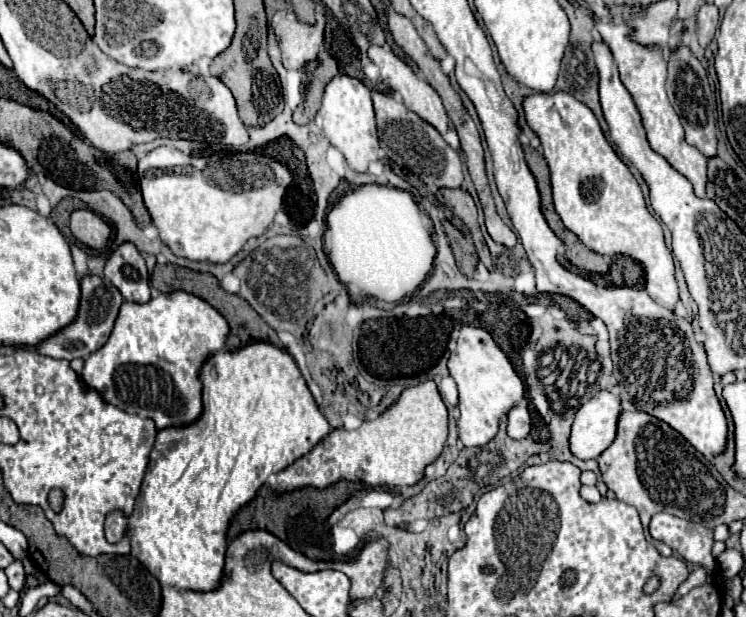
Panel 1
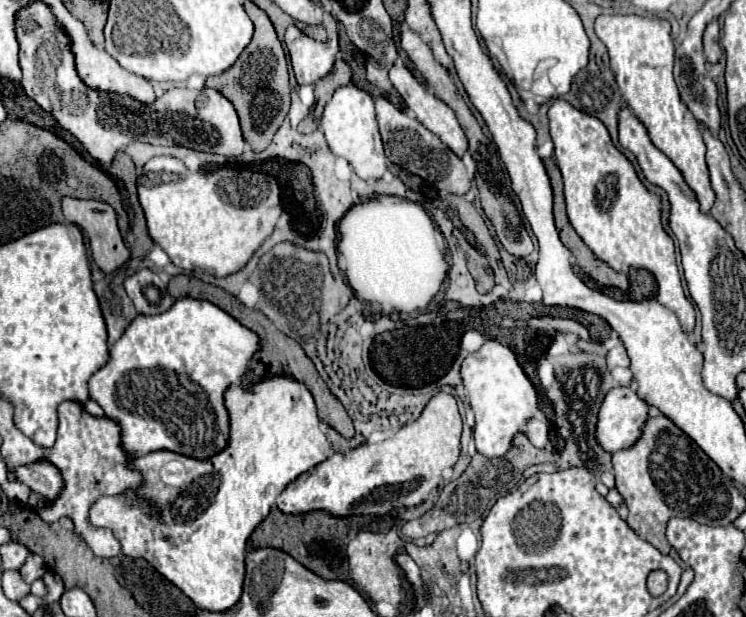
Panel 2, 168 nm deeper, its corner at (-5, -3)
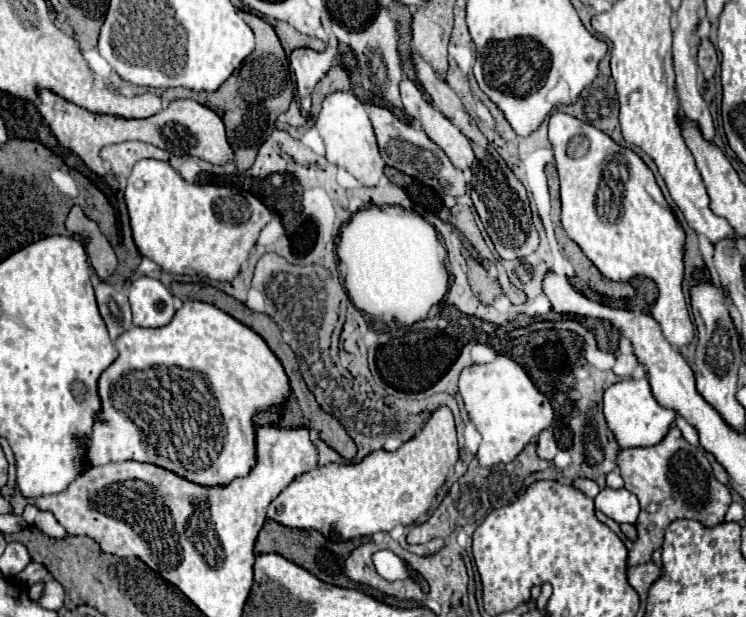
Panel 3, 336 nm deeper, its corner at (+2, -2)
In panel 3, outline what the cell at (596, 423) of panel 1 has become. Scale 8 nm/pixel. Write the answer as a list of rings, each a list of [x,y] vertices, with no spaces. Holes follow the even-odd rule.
[[[646,378],[640,380],[622,380],[606,388],[604,392],[604,418],[608,422],[610,432],[614,434],[614,440],[620,448],[632,448],[632,446],[654,446],[658,444],[664,434],[668,432],[676,412],[662,408],[652,392]]]

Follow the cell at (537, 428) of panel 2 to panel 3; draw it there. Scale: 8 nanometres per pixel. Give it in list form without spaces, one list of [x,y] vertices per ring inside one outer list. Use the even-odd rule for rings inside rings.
[[[546,428],[544,432],[540,432],[538,440],[536,440],[536,454],[544,460],[552,460],[558,452],[558,446],[554,442],[554,432],[552,428]]]

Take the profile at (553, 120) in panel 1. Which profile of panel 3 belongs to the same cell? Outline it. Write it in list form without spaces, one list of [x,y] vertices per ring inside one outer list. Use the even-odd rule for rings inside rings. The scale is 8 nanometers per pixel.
[[[566,112],[548,118],[548,138],[560,176],[562,226],[590,262],[610,280],[648,276],[658,286],[654,320],[672,346],[686,346],[694,338],[692,320],[682,294],[684,230],[668,208],[654,174],[630,150],[616,144],[602,130]]]

